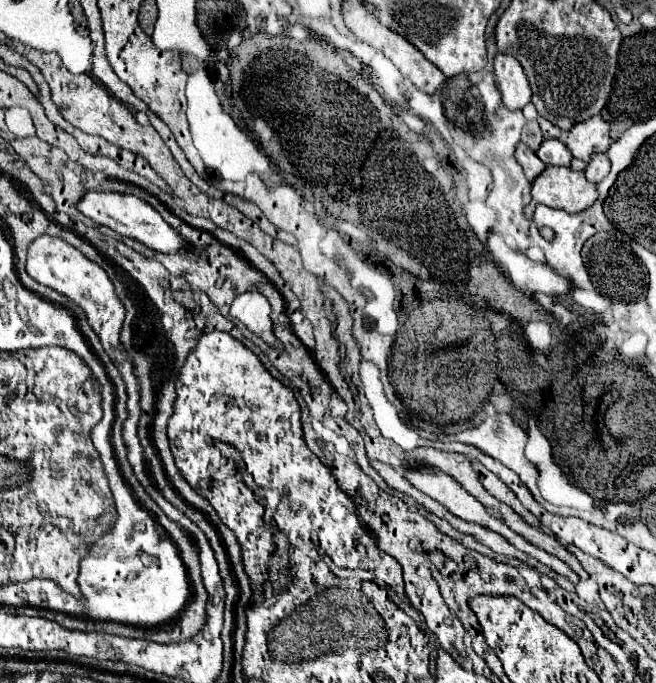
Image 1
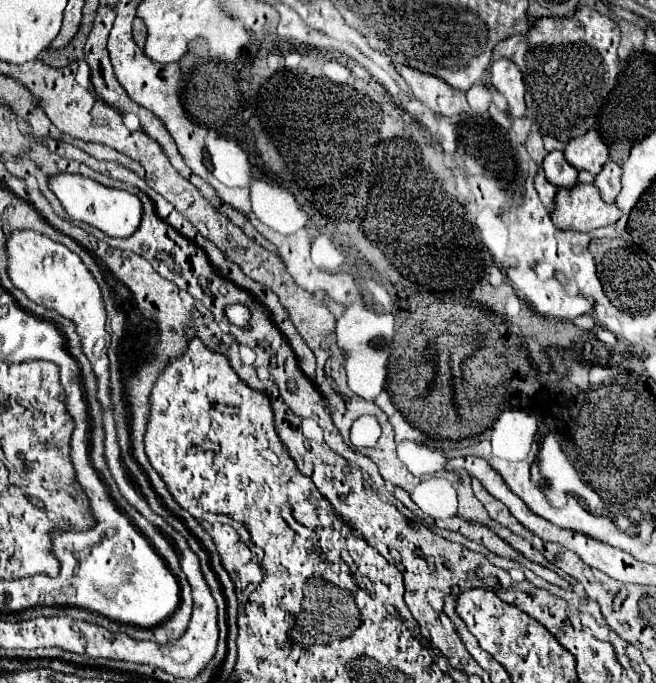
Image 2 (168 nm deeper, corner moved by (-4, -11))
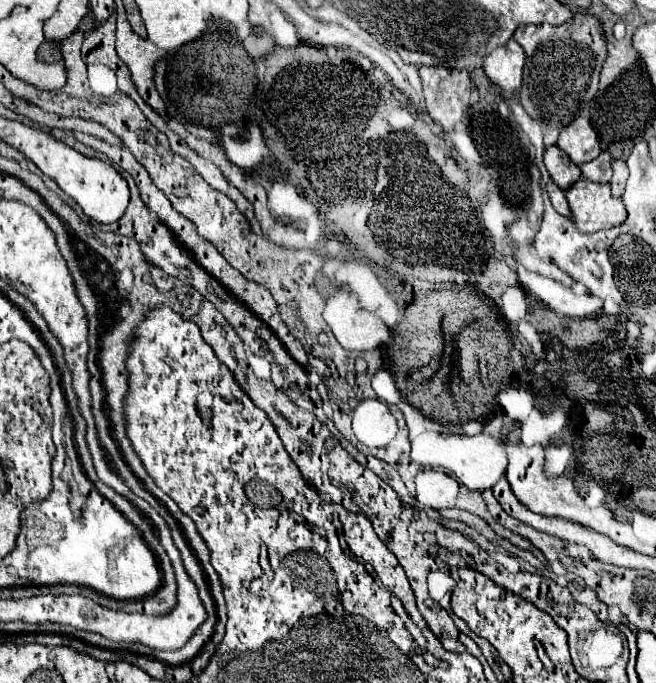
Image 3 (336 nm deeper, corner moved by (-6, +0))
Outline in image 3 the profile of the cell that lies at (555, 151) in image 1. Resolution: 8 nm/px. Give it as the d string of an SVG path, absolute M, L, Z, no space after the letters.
M551 146L545 150L545 168L551 174L551 180L563 192L569 190L581 178L579 166L571 164L571 160L567 160L567 156L563 156L563 152L557 146Z

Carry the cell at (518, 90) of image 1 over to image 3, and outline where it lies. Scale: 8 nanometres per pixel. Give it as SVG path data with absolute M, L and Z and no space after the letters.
M511 38L505 46L495 48L483 58L483 72L491 80L491 84L497 84L507 92L515 92L523 80L523 64L525 52Z

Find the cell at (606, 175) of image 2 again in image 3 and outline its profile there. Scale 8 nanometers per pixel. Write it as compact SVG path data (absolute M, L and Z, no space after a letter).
M613 160L613 180L611 180L611 188L613 188L613 196L623 196L625 192L625 184L629 178L629 168L623 160Z

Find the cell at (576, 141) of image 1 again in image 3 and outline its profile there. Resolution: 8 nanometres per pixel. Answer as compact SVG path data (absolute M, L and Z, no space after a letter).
M575 118L569 126L565 126L559 134L557 146L571 158L573 164L581 166L599 156L601 146L595 130L587 118Z

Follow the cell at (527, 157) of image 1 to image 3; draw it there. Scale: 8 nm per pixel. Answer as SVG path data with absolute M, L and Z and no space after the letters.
M549 182L549 184L547 184L547 192L549 192L549 198L551 198L553 208L555 208L559 214L571 218L571 210L569 210L569 204L567 204L567 200L565 200L563 190L561 190L555 182Z

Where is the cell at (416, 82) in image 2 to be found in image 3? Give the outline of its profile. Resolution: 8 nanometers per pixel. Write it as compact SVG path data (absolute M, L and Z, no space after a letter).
M421 66L419 74L423 80L429 116L435 124L441 124L445 130L455 130L455 126L463 120L465 108L471 100L473 84L469 72L465 68L447 70Z

